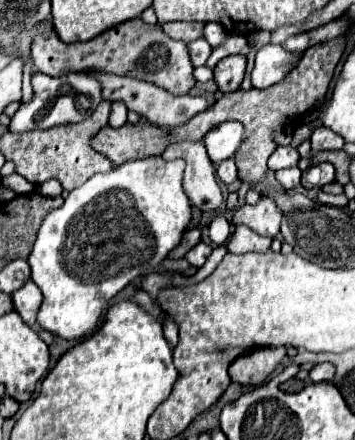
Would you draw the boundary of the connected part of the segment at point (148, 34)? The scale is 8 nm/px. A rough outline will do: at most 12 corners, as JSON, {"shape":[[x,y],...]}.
{"shape":[[140,17],[86,43],[38,31],[34,67],[194,87],[188,47]]}

